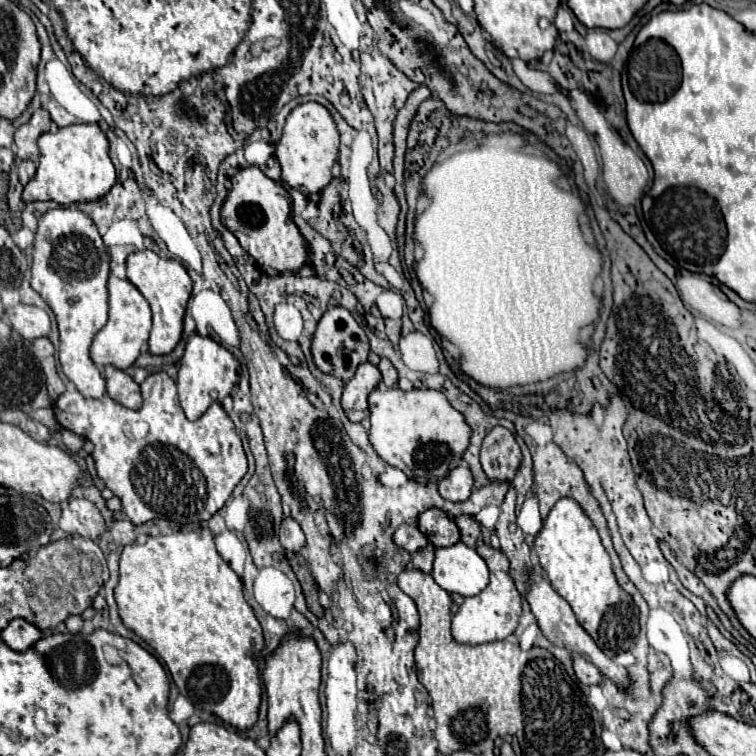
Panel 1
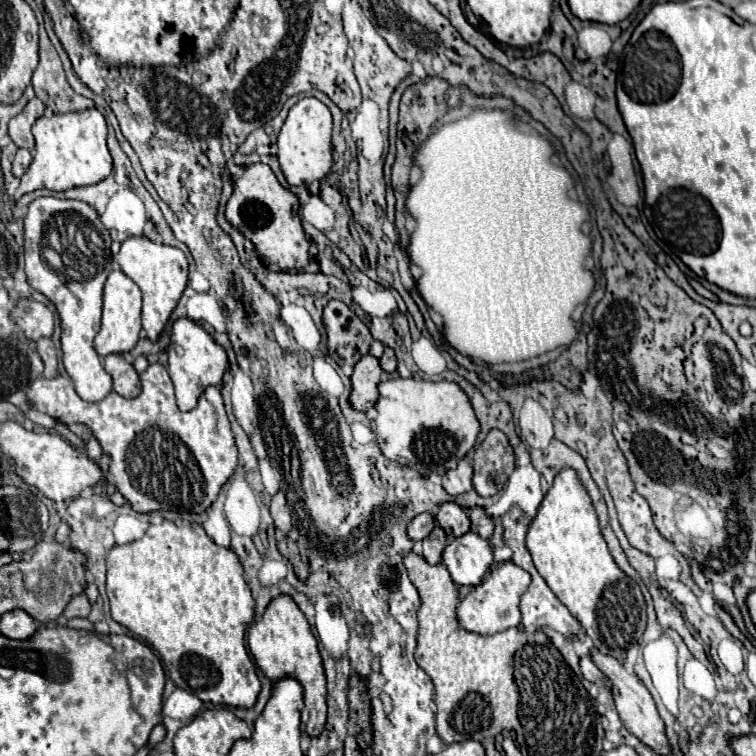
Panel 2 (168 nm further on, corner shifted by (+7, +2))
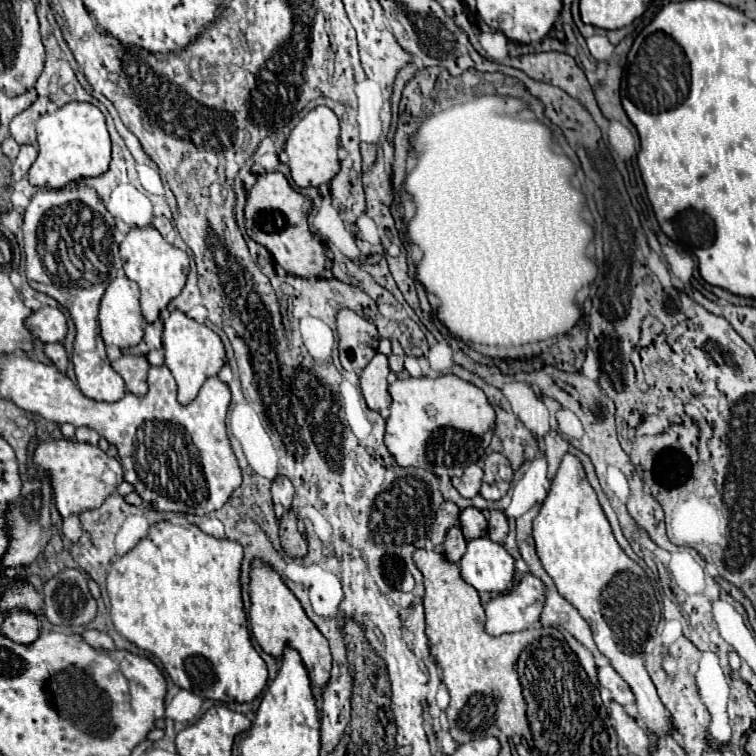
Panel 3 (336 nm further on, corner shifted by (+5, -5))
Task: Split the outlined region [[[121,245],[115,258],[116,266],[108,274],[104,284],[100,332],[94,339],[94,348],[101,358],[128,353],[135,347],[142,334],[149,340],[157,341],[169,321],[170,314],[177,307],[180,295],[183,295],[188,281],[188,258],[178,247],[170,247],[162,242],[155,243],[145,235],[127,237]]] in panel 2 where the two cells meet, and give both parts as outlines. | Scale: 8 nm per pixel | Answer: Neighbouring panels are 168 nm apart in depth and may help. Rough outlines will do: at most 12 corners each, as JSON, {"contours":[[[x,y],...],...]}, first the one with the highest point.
{"contours":[[[127,237],[115,258],[157,341],[188,281],[178,247]],[[114,266],[104,284],[101,358],[123,355],[143,334],[138,285]]]}

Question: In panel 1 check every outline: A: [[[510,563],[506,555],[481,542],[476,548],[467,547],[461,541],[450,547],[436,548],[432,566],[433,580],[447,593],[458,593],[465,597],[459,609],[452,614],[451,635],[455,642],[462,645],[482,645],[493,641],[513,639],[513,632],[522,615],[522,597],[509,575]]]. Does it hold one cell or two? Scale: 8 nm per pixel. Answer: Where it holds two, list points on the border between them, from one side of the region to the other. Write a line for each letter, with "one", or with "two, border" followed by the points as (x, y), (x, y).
A: two, border (476, 548), (476, 552), (484, 560), (488, 569), (488, 583), (479, 592), (465, 597)

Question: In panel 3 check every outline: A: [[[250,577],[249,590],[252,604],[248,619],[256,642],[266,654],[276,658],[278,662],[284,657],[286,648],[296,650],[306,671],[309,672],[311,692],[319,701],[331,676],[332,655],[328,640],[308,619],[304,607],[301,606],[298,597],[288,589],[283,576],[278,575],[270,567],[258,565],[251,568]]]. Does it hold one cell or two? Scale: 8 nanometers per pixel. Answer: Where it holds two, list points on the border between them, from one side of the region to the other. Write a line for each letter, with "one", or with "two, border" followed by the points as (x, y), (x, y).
A: one

